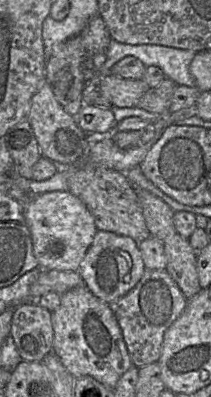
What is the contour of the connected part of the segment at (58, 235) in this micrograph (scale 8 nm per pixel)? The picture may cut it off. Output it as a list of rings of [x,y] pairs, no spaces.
[[[69,191],[49,192],[30,197],[24,217],[31,234],[33,253],[41,270],[78,272],[98,231],[86,205]]]

